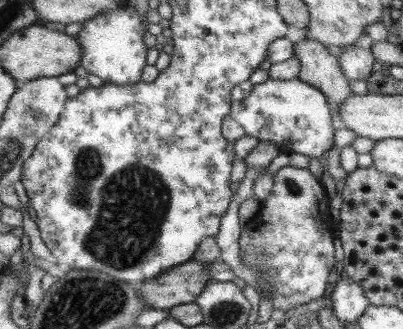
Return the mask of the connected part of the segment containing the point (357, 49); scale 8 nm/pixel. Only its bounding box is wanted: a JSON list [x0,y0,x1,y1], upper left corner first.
[333,21,386,82]

